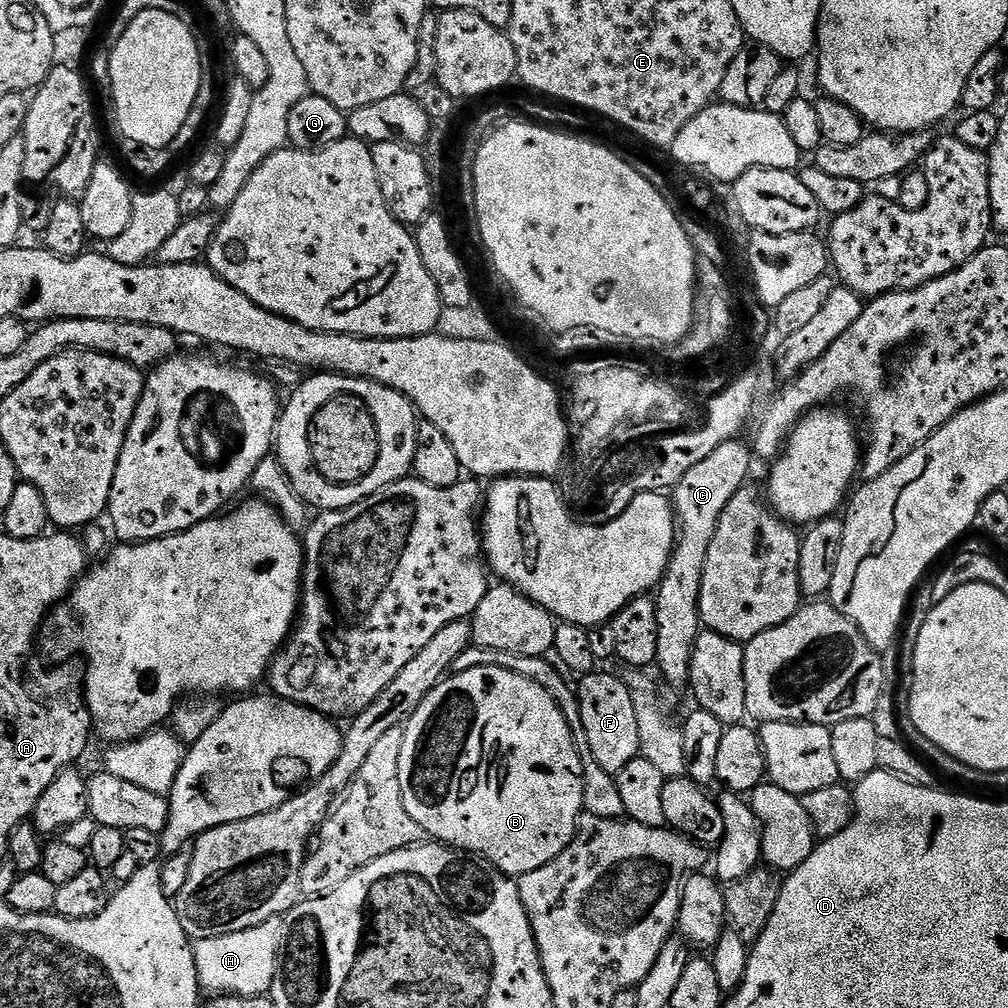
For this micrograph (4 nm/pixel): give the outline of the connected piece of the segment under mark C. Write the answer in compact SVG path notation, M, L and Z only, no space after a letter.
M743 439L722 442L710 458L702 458L676 483L670 499L676 517L676 547L668 563L664 577L654 592L658 610L658 654L656 664L664 676L684 680L690 674L692 651L702 631L700 623L700 591L702 570L706 566L706 554L716 533L722 510L734 498L739 488L745 487L748 471L752 468L754 453Z

